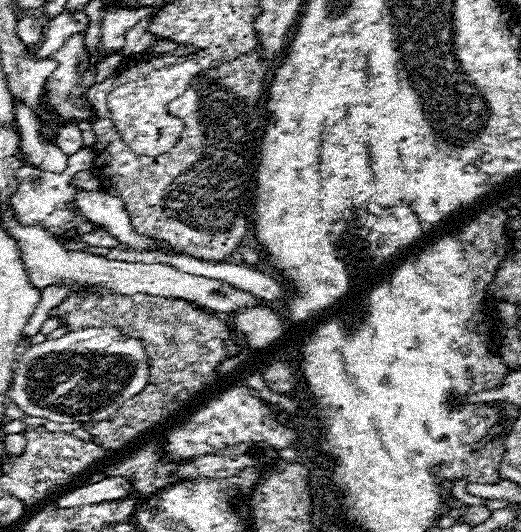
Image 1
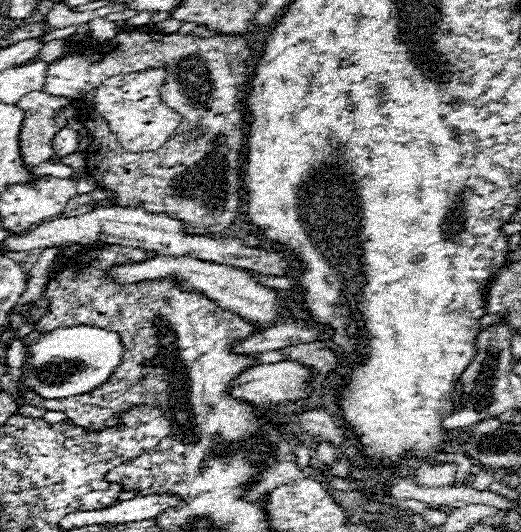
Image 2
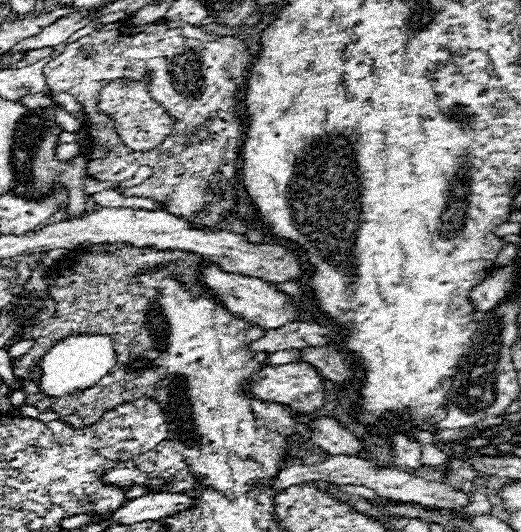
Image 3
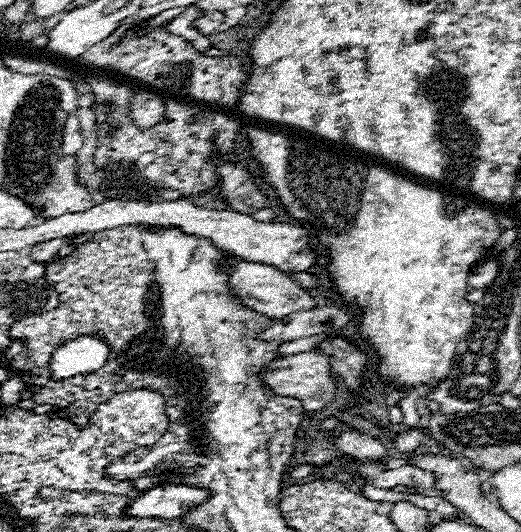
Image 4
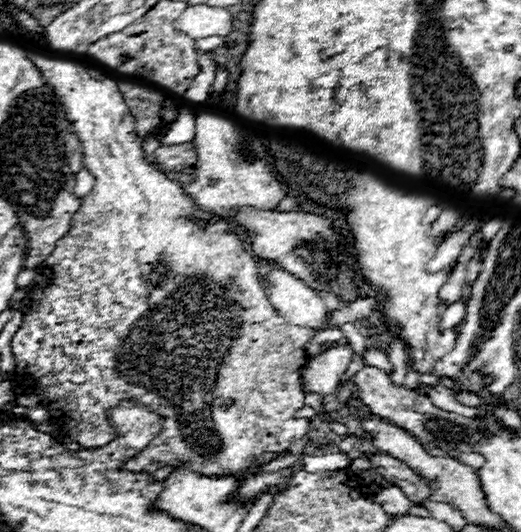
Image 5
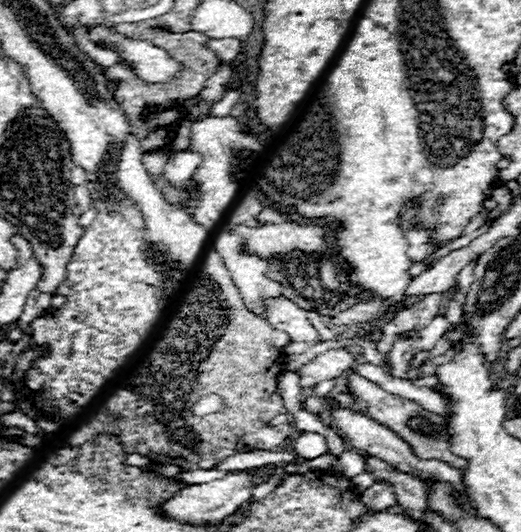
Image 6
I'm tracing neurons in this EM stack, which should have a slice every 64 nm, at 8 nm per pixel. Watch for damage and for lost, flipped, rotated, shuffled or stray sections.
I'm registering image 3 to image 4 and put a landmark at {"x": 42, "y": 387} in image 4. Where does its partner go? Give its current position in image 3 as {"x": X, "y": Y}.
{"x": 40, "y": 397}

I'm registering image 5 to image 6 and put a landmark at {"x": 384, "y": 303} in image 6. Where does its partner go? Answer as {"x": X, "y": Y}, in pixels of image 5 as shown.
{"x": 401, "y": 292}

